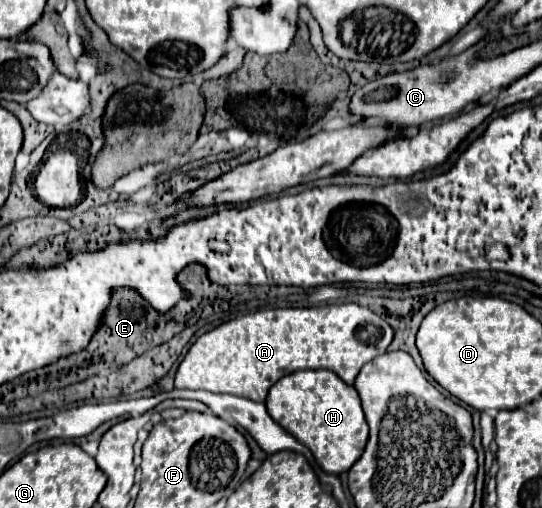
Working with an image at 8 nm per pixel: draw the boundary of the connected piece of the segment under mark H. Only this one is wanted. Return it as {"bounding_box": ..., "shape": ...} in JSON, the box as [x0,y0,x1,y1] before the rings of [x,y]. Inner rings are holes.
{"bounding_box":[266,369,368,473],"shape":[[[304,369],[274,383],[266,397],[270,417],[304,443],[326,473],[348,471],[362,455],[368,441],[368,423],[358,391],[328,369]]]}

